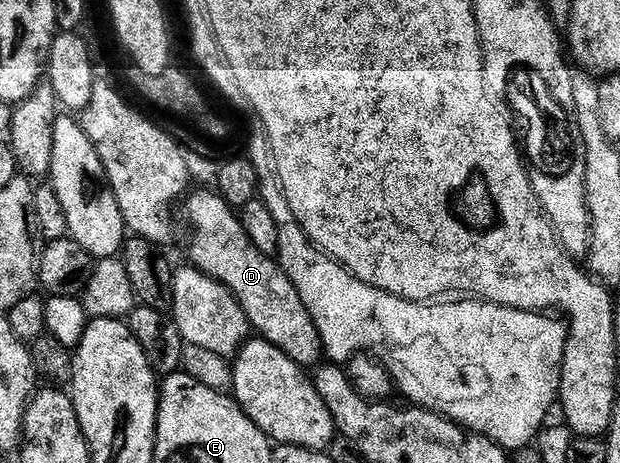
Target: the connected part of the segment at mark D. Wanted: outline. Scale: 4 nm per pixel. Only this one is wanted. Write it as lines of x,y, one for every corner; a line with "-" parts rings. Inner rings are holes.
214,189
193,190
181,202
183,214
191,225
191,243
187,246
187,254
191,257
188,258
190,265
194,266
198,273
206,274
208,279
218,282
230,297
239,301
242,317
247,319
258,337
281,348
281,352
285,352
285,356
289,356
289,360
293,360
298,366
314,367
321,358
318,329
306,311
305,304
301,302
297,289
293,288
278,261
272,255
257,252
257,248
253,248
253,240
245,236
238,213

